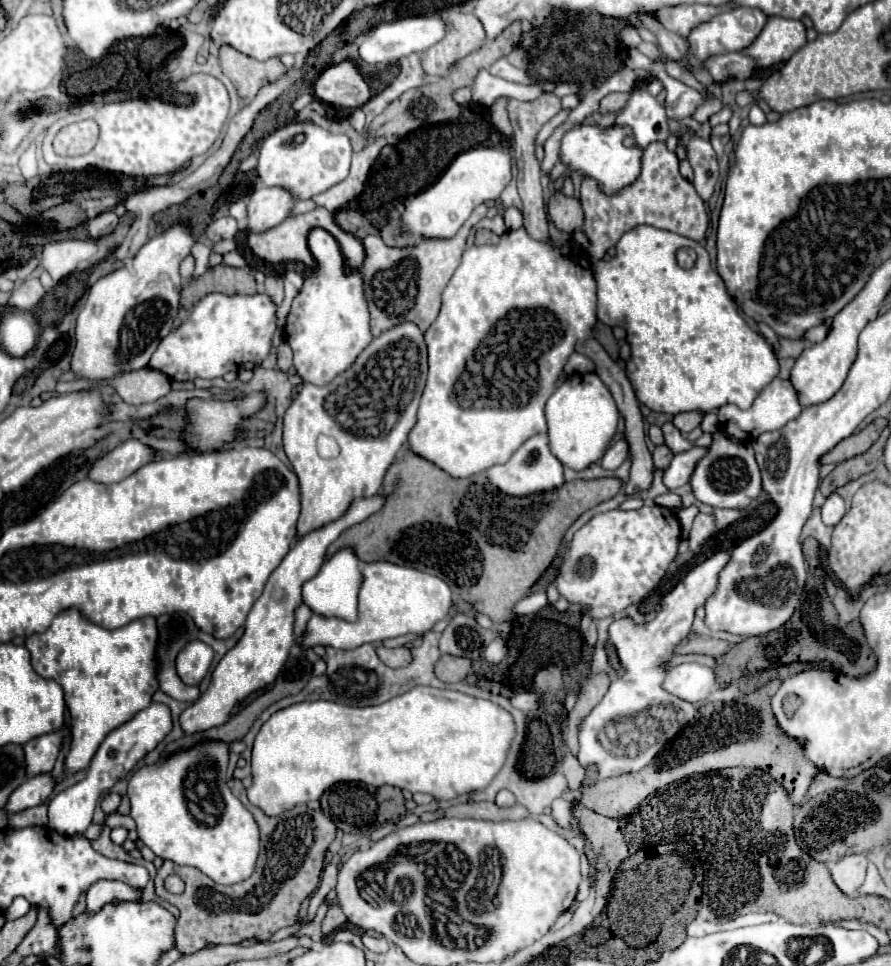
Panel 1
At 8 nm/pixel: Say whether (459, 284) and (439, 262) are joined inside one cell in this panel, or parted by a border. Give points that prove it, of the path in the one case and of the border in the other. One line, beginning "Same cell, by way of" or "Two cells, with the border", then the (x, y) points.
Two cells, with the border (425, 332), (436, 320), (441, 307), (444, 289), (450, 282), (452, 275), (456, 272), (458, 265), (460, 265), (462, 255), (469, 244)

